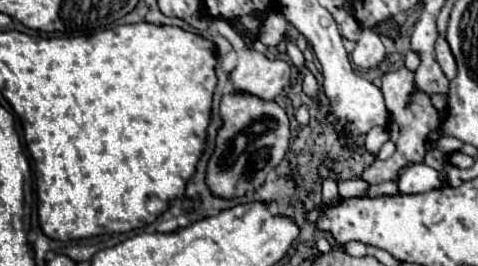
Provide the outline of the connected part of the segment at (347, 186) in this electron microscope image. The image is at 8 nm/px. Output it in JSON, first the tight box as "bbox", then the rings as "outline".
{"bbox":[339,176,369,198],"outline":[[[357,176],[357,178],[351,178],[351,180],[345,180],[339,184],[339,194],[341,198],[355,198],[355,196],[365,196],[367,194],[367,188],[369,184]]]}

